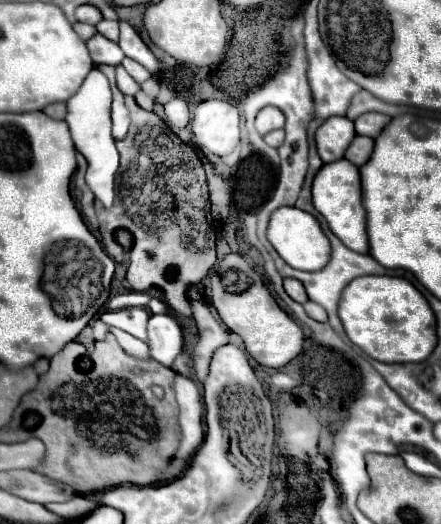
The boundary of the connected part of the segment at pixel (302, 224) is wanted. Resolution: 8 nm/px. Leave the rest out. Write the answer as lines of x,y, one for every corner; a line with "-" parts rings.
280,207
270,215
266,239
272,243
276,253
290,267
296,267
296,269
302,269
302,271
322,269
322,265
326,265
326,261
330,259
330,243
328,243
326,235
322,233
318,221
310,213
300,211
296,207

